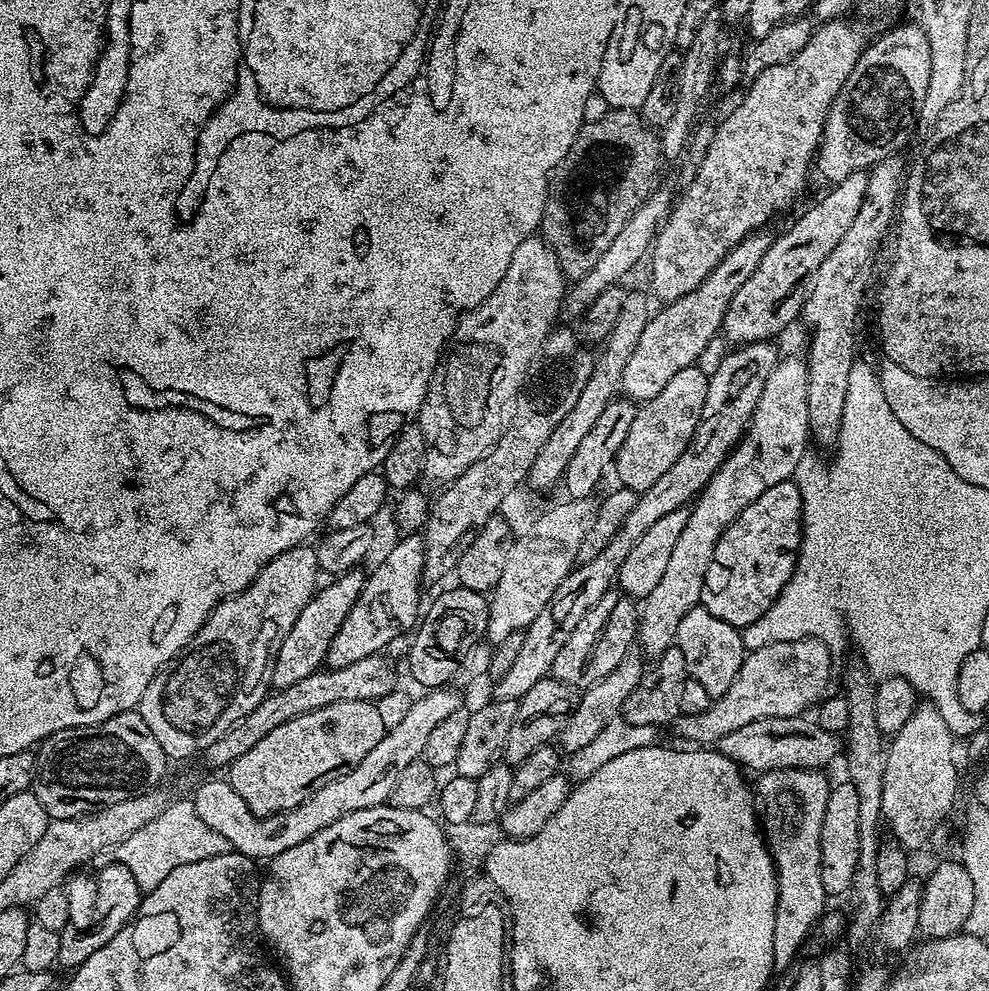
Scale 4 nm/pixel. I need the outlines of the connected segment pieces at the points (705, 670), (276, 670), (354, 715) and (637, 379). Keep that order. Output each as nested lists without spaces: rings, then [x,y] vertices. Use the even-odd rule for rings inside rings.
[[[702,606],[694,607],[686,618],[678,624],[674,646],[682,650],[682,658],[686,658],[686,670],[689,677],[702,682],[706,694],[718,698],[730,690],[730,684],[738,674],[746,655],[744,638],[741,629],[730,626],[730,622],[722,622],[722,618],[714,618],[710,610]]]
[[[360,570],[339,573],[328,585],[317,591],[312,600],[298,614],[298,622],[286,634],[286,638],[280,643],[280,649],[270,665],[270,684],[273,689],[279,690],[286,686],[294,686],[302,678],[307,678],[310,674],[321,671],[322,665],[328,659],[330,642],[334,642],[334,636],[338,634],[338,628],[342,622],[346,622],[346,614],[356,605],[356,600],[360,596],[360,591],[364,589],[365,573]]]
[[[373,701],[334,702],[334,706],[322,706],[322,710],[290,718],[290,722],[270,730],[262,742],[228,765],[226,779],[253,814],[273,816],[306,802],[314,790],[322,790],[326,782],[358,766],[382,742],[385,731]]]
[[[767,231],[753,232],[698,286],[698,290],[692,290],[682,298],[665,303],[661,312],[653,311],[648,317],[646,330],[642,330],[642,338],[638,338],[638,346],[634,346],[634,354],[630,354],[630,362],[626,362],[626,370],[622,370],[620,392],[633,402],[643,402],[654,398],[666,387],[666,382],[678,374],[678,370],[686,370],[693,367],[696,359],[710,346],[712,340],[721,335],[724,325],[724,315],[730,306],[730,298],[738,294],[738,286],[758,270],[758,262],[762,262],[762,254],[772,244],[773,237],[767,236]]]

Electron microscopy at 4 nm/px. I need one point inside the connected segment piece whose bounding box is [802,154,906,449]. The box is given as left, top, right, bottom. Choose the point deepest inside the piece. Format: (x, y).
(832, 302)

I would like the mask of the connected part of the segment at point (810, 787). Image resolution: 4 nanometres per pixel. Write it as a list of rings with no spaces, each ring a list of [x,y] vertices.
[[[776,768],[773,772],[765,772],[759,777],[760,780],[754,784],[754,792],[762,805],[762,831],[768,846],[768,852],[772,855],[772,861],[776,867],[776,881],[778,882],[778,906],[776,907],[776,925],[774,926],[774,965],[777,969],[784,968],[800,952],[804,939],[813,935],[817,922],[826,911],[826,897],[822,886],[822,818],[826,815],[826,798],[830,791],[830,783],[824,777],[825,773],[820,770],[809,770],[807,768]]]

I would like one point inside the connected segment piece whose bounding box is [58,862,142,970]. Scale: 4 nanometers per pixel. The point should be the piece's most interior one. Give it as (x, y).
(118, 896)

